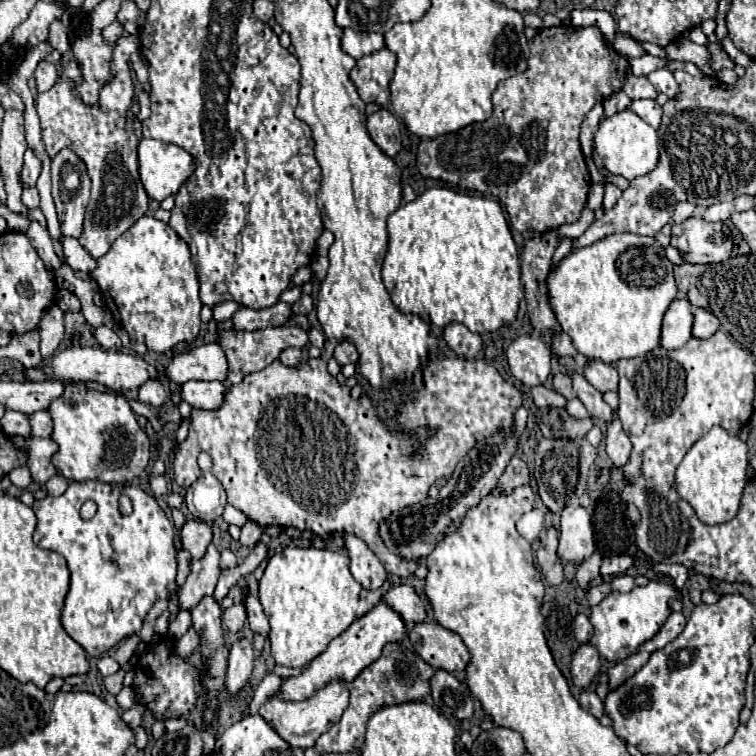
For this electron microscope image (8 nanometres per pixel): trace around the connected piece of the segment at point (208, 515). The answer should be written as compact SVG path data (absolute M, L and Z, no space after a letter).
M202 452L198 456L198 464L202 470L201 478L189 486L185 504L195 518L213 522L217 516L223 514L223 508L227 504L225 490L221 482L211 474L212 460L207 453Z

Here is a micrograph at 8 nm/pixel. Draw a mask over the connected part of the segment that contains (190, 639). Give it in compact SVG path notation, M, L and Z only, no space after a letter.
M191 628L181 640L177 640L173 652L177 652L177 656L189 658L189 656L197 650L197 646L199 646L199 636L197 636L197 632Z

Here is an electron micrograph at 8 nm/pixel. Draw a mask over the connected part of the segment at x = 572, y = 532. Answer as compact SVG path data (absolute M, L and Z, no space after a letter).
M565 506L561 512L561 528L559 528L559 550L561 562L581 564L587 556L593 554L593 526L591 516L583 506Z

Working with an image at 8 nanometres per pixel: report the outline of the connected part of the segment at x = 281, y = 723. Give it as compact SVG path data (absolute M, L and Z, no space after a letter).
M333 680L325 688L315 692L311 698L301 700L301 702L285 702L285 700L279 700L277 696L273 696L265 702L265 706L261 706L259 716L265 716L265 720L269 720L269 724L273 724L273 728L277 728L277 732L281 732L281 736L285 736L285 740L289 740L291 746L305 750L305 748L313 746L317 742L317 738L323 732L327 732L341 718L347 704L349 704L349 690L347 690L345 682Z

